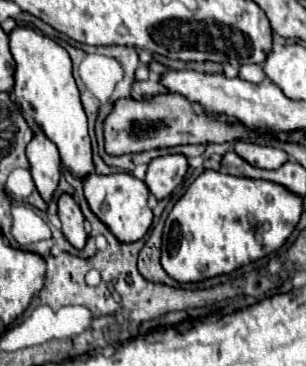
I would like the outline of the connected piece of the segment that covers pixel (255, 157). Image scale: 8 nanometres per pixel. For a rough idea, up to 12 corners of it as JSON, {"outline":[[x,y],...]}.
{"outline":[[237,140],[235,152],[251,166],[277,170],[289,156],[277,146]]}

